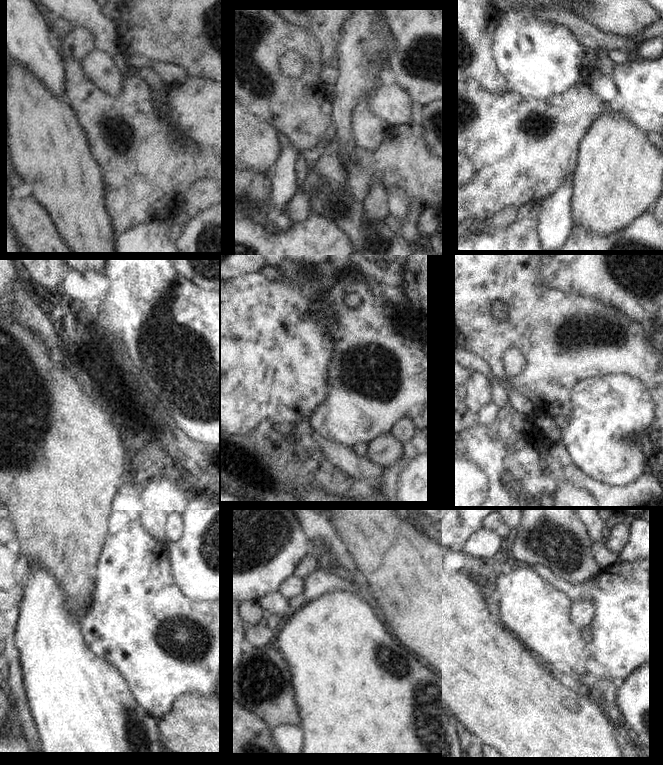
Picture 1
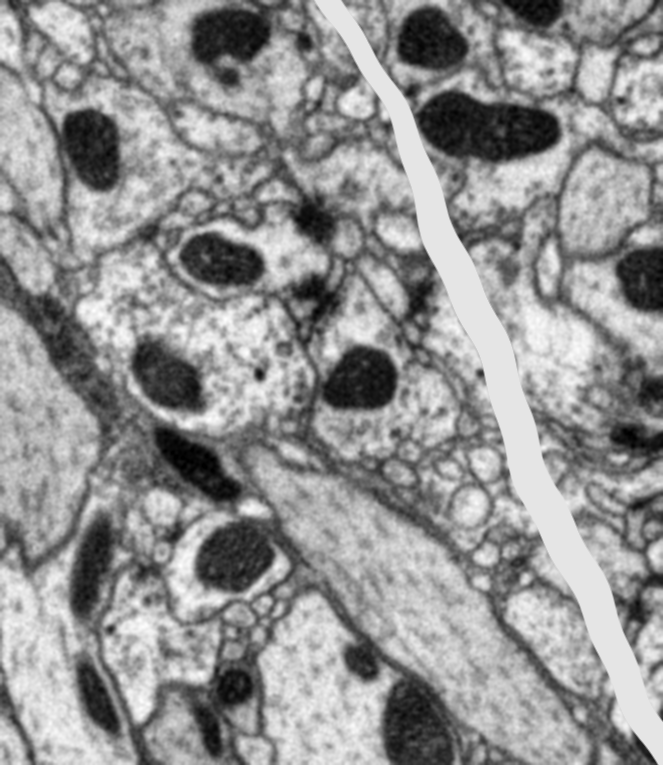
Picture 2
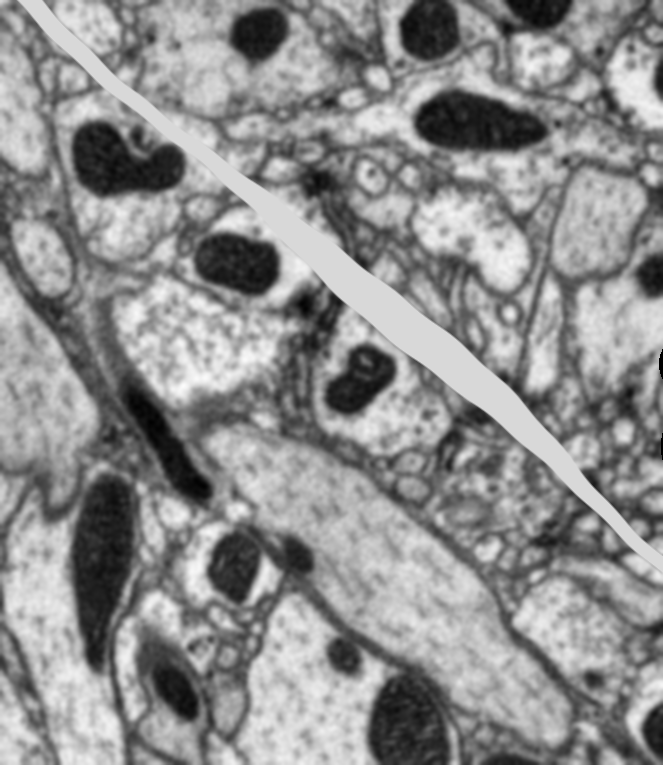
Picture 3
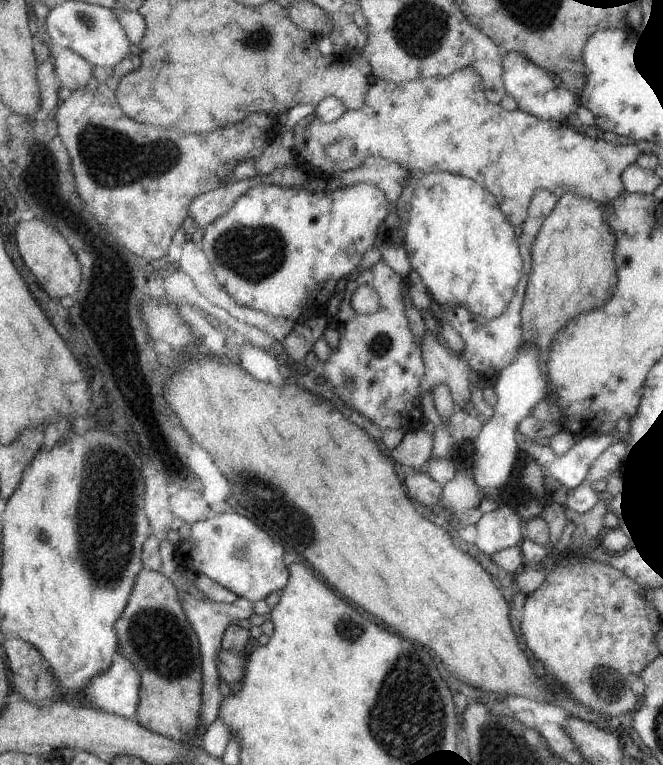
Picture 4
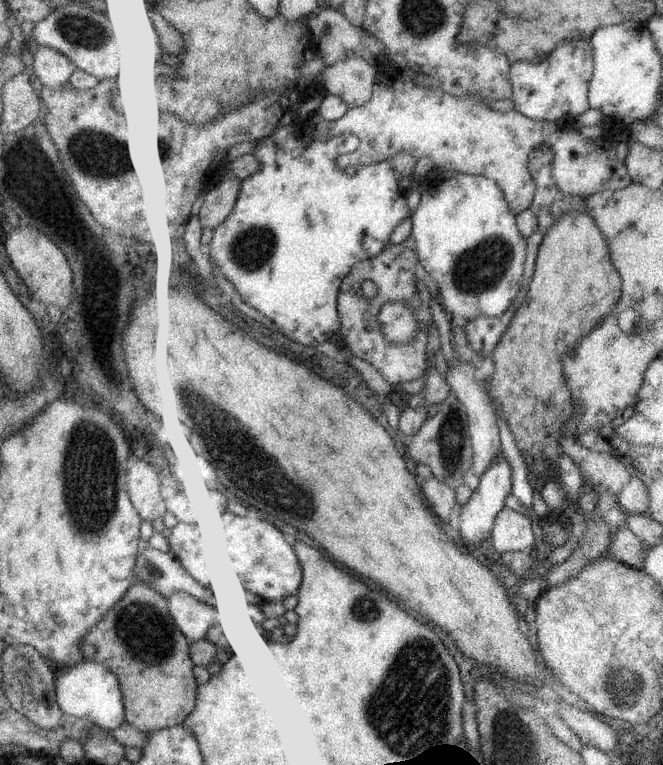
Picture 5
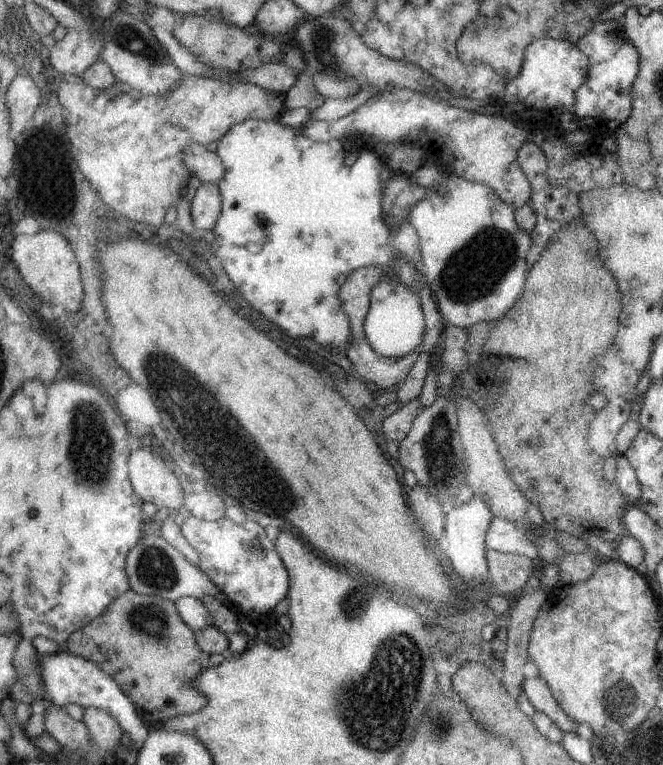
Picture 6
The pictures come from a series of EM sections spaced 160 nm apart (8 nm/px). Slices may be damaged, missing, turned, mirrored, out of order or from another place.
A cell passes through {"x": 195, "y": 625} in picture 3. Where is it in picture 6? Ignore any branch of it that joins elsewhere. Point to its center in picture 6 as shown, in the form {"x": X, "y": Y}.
{"x": 67, "y": 679}

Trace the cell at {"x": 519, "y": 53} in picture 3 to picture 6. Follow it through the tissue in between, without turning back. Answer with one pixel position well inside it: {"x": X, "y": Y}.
{"x": 554, "y": 69}

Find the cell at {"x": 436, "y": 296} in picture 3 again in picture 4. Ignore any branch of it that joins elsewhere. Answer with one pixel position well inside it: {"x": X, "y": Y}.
{"x": 443, "y": 366}

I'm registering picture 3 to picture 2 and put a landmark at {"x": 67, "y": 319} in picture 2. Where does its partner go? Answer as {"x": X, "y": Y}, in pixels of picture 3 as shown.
{"x": 79, "y": 317}

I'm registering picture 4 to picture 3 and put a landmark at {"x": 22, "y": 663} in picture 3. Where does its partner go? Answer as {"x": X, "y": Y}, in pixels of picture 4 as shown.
{"x": 25, "y": 659}

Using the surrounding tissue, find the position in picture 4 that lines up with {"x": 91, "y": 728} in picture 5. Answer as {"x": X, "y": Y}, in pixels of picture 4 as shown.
{"x": 97, "y": 726}

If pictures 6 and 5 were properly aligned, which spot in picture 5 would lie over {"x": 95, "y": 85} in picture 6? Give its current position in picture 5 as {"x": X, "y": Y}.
{"x": 80, "y": 89}

